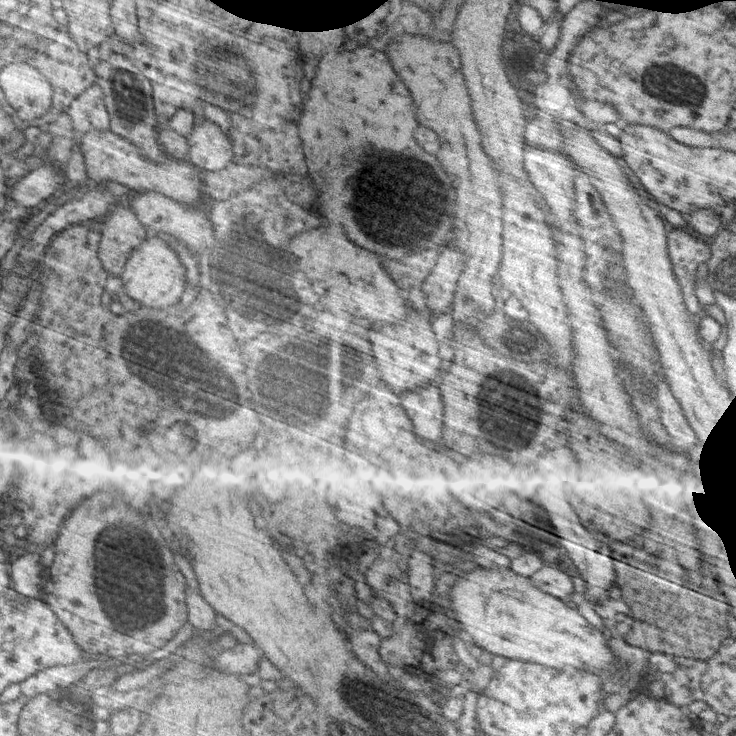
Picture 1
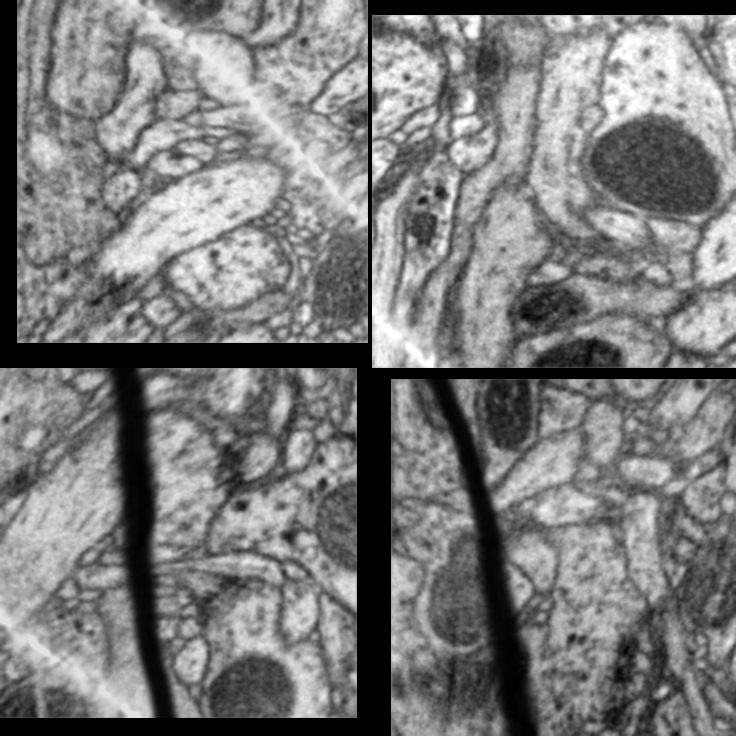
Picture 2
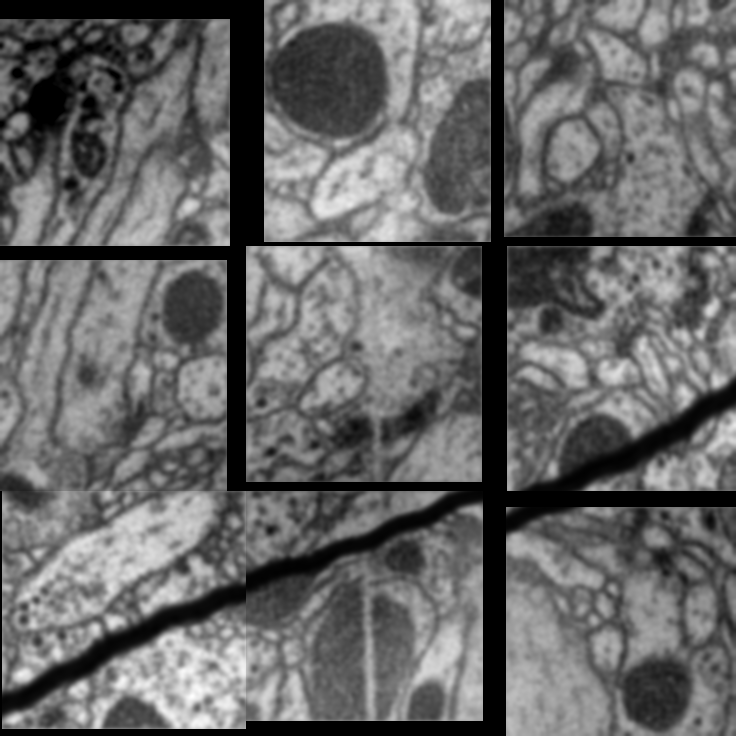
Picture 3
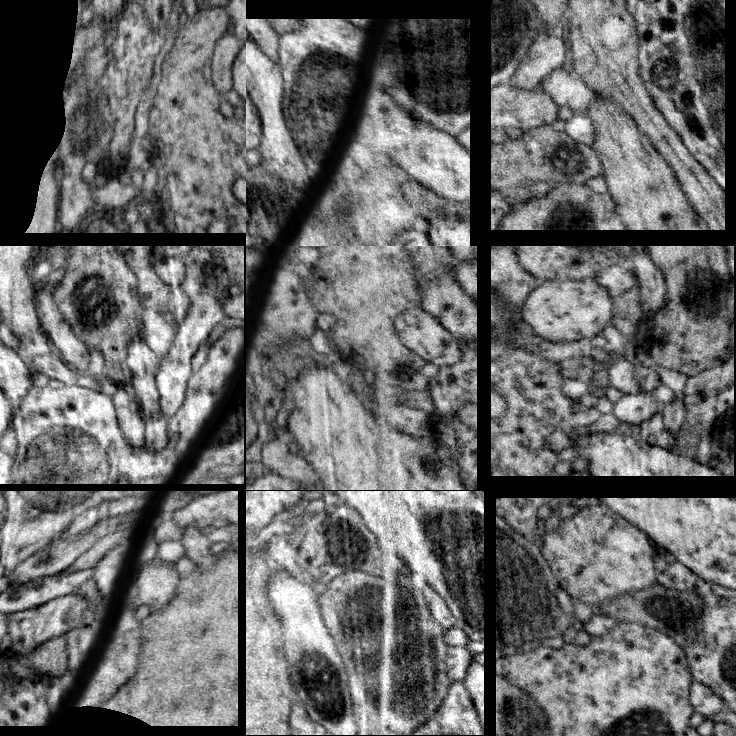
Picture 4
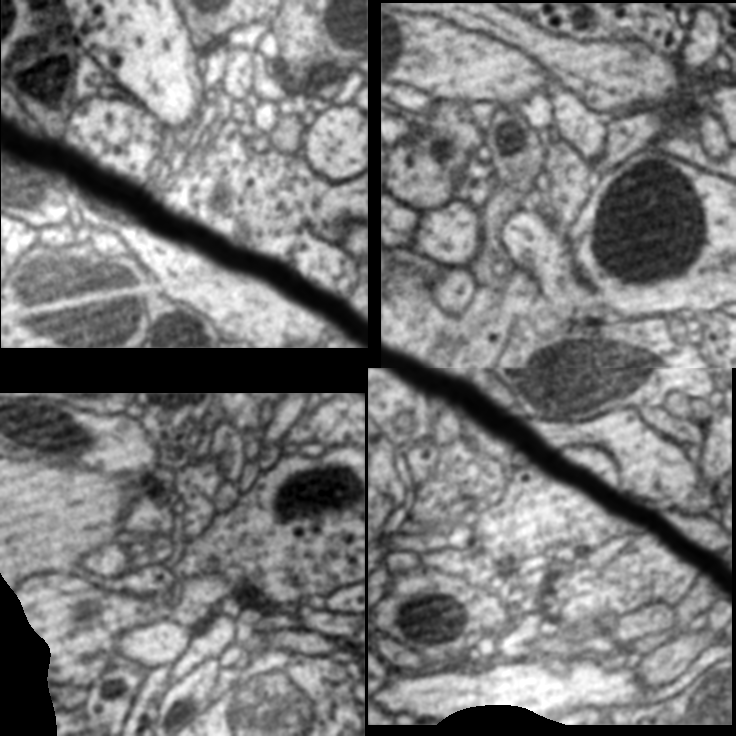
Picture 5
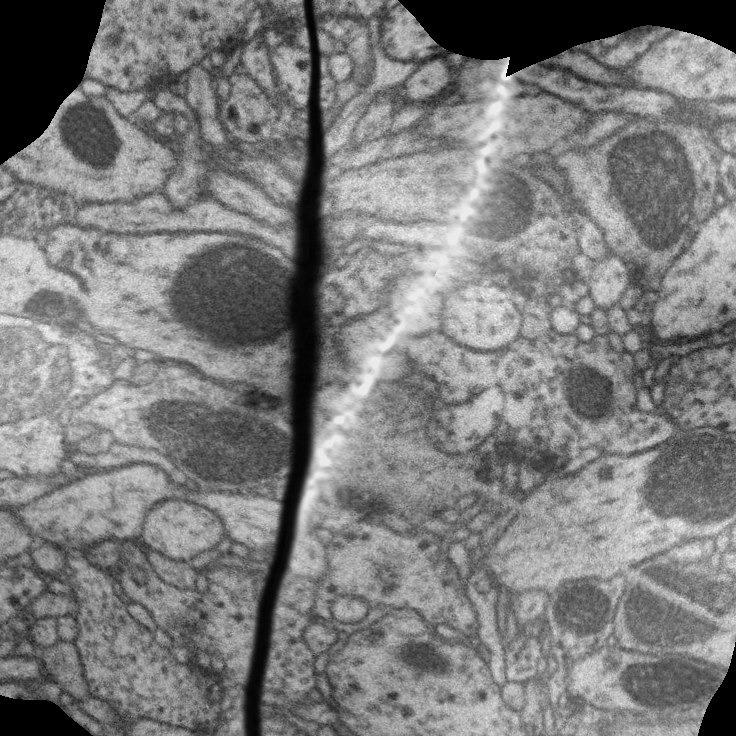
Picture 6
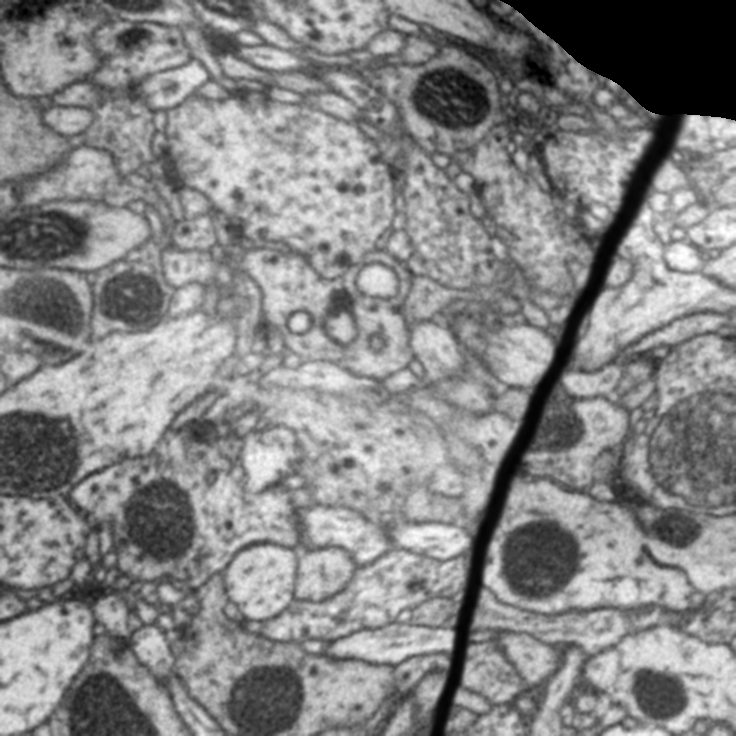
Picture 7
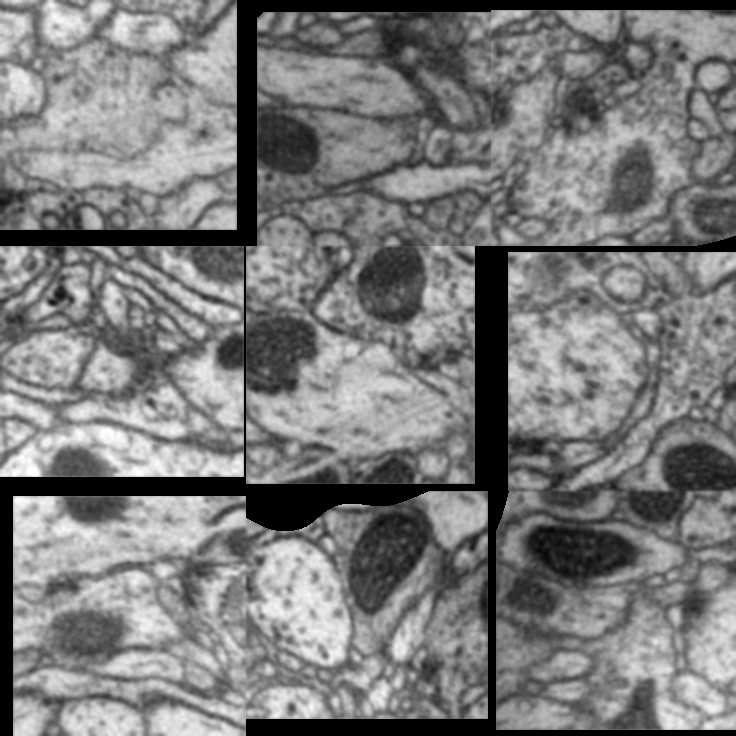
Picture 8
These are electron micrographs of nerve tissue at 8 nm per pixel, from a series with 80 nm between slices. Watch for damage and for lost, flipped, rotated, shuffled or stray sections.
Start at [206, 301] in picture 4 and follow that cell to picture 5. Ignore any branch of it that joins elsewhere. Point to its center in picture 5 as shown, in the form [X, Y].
[358, 600]

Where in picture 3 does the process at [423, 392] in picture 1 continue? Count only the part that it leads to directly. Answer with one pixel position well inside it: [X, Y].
[278, 308]

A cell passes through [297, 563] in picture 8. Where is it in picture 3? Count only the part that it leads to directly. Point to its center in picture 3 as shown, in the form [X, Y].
[85, 575]

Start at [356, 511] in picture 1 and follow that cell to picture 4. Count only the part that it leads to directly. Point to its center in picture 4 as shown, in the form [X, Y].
[421, 333]

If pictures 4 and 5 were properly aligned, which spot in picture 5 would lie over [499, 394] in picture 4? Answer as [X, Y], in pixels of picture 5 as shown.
[250, 220]

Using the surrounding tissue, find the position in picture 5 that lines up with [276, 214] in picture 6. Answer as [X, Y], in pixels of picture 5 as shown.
[630, 130]

